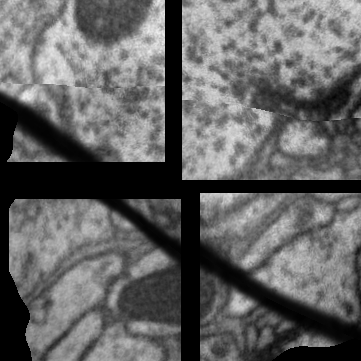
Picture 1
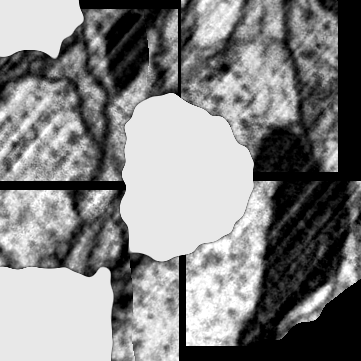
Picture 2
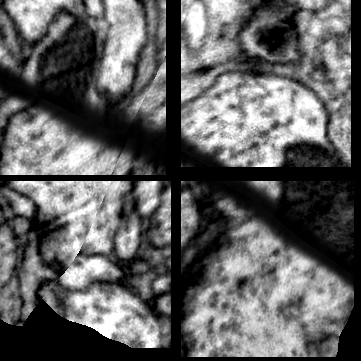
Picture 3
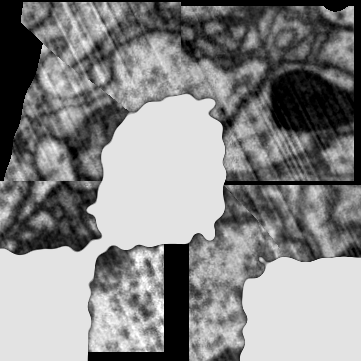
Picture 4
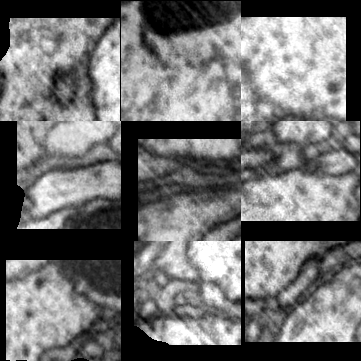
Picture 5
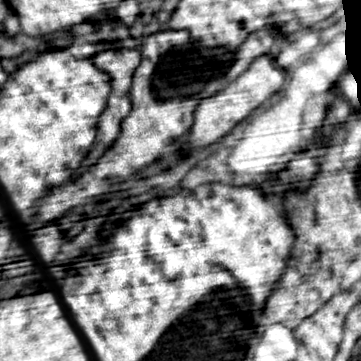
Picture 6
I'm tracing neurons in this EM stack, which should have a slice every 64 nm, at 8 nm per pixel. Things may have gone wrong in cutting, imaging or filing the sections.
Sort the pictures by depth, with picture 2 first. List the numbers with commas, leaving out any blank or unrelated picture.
2, 6, 5, 3, 4, 1

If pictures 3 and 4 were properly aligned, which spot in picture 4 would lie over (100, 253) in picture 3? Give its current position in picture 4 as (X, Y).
(78, 168)

